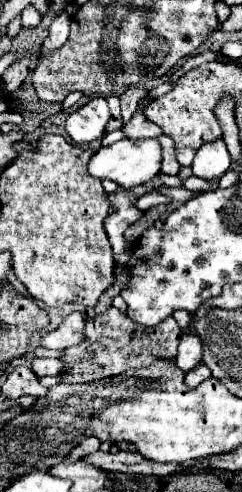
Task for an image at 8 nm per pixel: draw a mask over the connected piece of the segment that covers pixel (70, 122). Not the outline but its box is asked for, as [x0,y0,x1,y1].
[66,97,110,145]

